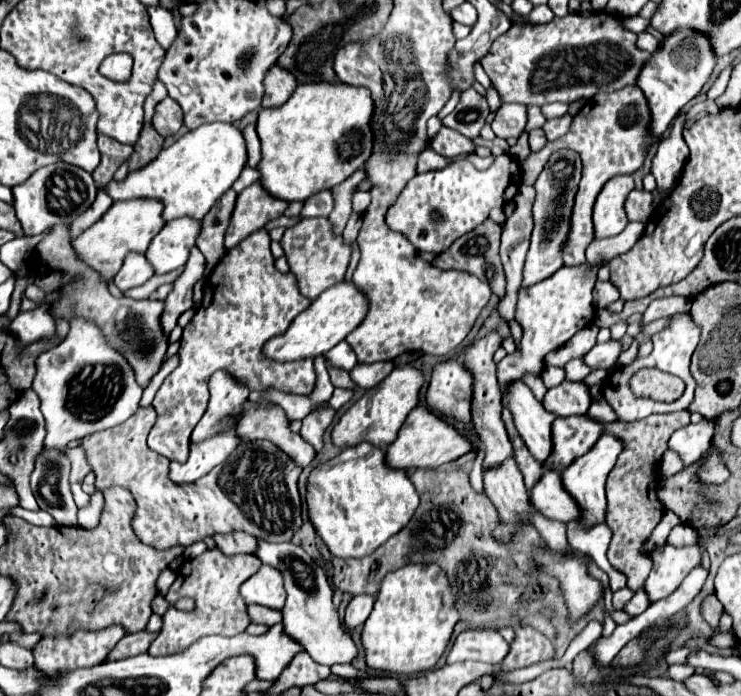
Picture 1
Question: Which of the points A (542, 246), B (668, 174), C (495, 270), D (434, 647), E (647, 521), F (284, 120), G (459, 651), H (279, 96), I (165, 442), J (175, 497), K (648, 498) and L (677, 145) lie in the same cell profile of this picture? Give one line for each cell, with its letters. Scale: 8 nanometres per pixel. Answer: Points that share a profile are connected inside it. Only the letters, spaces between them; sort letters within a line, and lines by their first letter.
A
B L
C
D
E K
F
G
H
I
J

